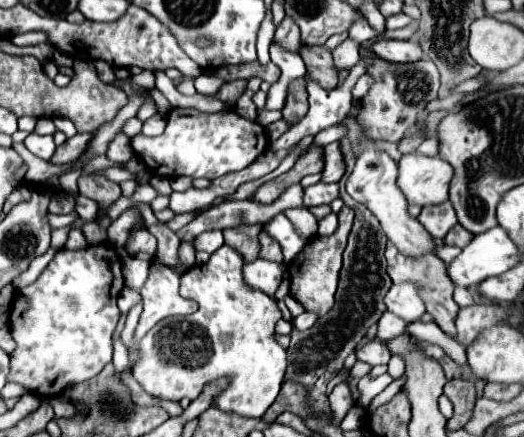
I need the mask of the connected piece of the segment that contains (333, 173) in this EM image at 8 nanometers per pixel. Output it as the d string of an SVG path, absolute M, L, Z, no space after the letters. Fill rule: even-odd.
M339 143L325 145L325 169L323 169L323 181L335 183L345 173L345 159L339 149Z

